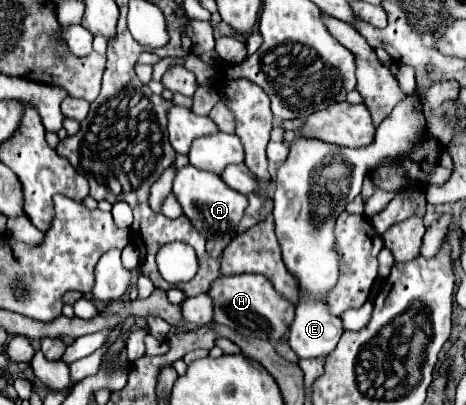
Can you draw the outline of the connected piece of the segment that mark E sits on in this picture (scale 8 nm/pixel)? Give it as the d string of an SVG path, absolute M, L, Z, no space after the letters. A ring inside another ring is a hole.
M405 99L401 105L397 105L397 109L393 109L391 117L387 117L377 127L375 141L371 143L371 153L369 153L369 147L345 149L345 147L337 147L337 145L325 145L323 141L313 141L313 139L301 139L299 137L299 139L293 141L287 161L277 169L275 193L273 193L273 201L275 201L275 207L273 207L275 233L277 233L277 241L281 245L285 267L297 279L297 285L299 285L299 291L301 291L301 299L299 299L299 303L295 307L295 319L293 319L293 323L289 327L289 347L301 359L327 357L337 347L337 343L339 343L339 339L341 339L341 335L345 331L341 317L335 317L329 311L327 301L321 299L339 281L339 255L335 251L335 221L337 221L337 215L343 213L347 203L351 203L361 193L361 183L363 183L363 177L369 173L369 169L375 169L383 159L401 157L401 153L405 153L411 147L411 143L417 137L421 137L421 131L423 131L421 105L419 105L419 109L415 109L413 101Z

